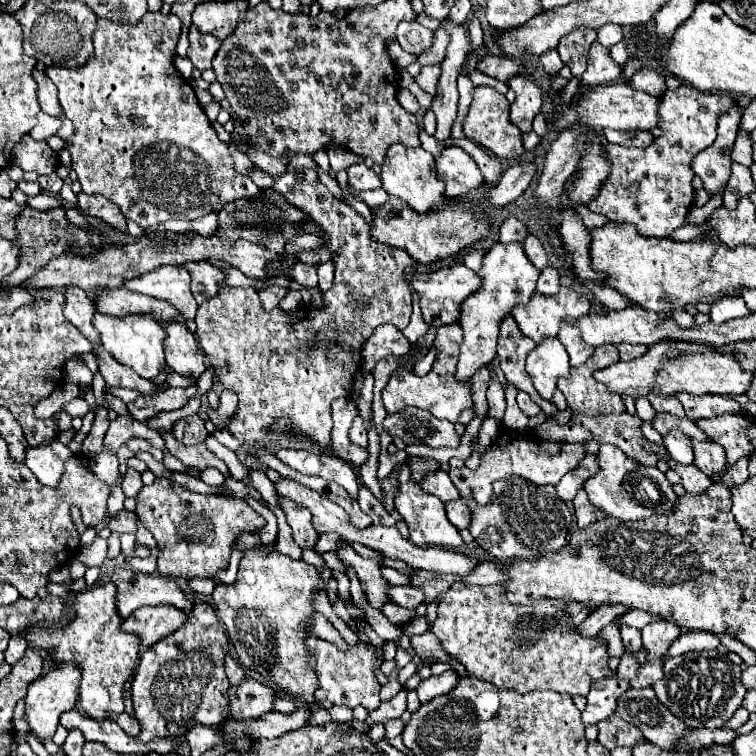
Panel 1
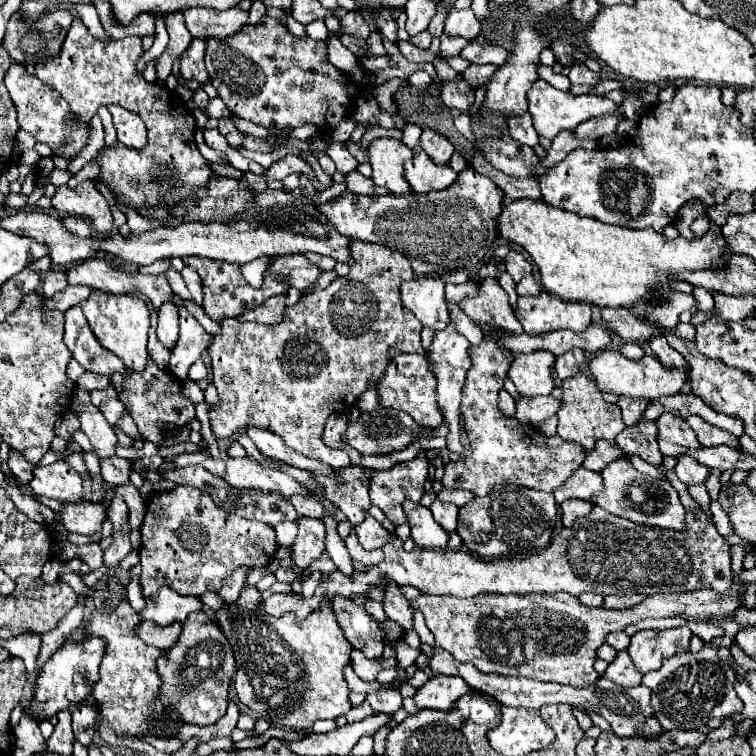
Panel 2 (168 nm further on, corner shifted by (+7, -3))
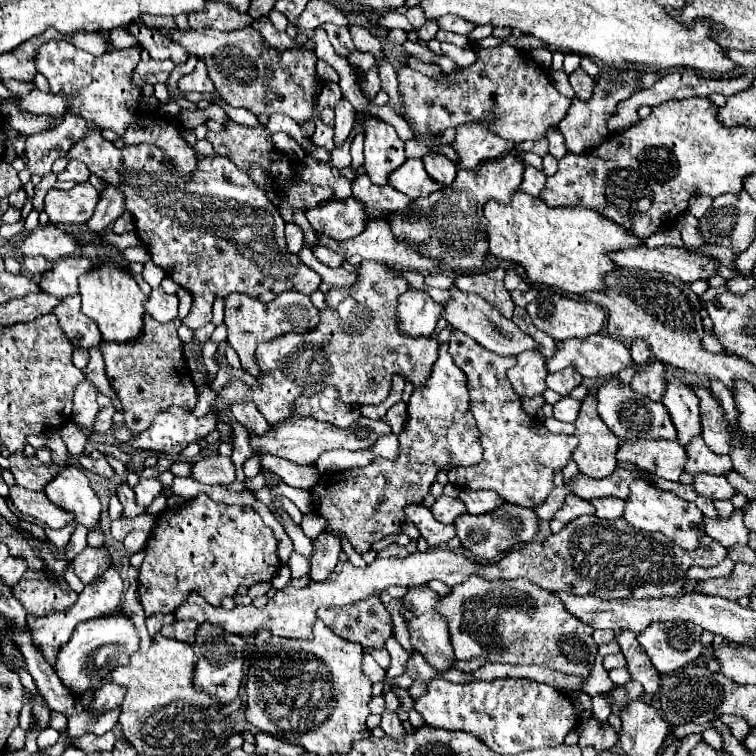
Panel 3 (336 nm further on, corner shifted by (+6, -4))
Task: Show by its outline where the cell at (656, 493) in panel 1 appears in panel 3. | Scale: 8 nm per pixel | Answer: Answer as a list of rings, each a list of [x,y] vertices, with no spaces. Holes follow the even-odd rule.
[[[633,480],[631,482],[631,496],[625,500],[625,510],[623,510],[623,518],[639,528],[639,530],[647,530],[647,532],[661,532],[667,538],[675,540],[681,548],[685,550],[693,550],[699,544],[699,536],[705,534],[705,526],[703,526],[703,512],[699,512],[699,508],[693,502],[687,502],[679,496],[675,496],[673,492],[661,490],[657,486],[653,486],[647,480]]]

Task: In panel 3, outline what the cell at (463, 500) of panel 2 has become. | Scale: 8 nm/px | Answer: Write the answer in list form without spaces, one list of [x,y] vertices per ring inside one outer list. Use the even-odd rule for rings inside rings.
[[[461,490],[459,498],[463,500],[469,514],[491,512],[503,502],[503,498],[499,498],[495,492],[473,492],[473,490]]]

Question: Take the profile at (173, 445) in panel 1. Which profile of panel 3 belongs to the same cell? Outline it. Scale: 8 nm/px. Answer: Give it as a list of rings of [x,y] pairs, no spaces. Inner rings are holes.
[[[145,314],[145,334],[135,344],[105,342],[101,346],[101,354],[105,358],[105,372],[123,404],[125,426],[133,434],[147,430],[151,426],[151,418],[155,418],[169,406],[181,406],[189,410],[197,404],[197,392],[193,388],[191,372],[181,354],[181,340],[177,336],[179,326],[181,320],[173,320],[171,324],[159,324],[149,314]]]

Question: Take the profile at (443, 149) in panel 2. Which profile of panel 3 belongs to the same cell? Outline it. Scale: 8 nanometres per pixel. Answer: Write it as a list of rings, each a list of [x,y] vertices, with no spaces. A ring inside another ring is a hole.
[[[429,152],[429,154],[423,156],[423,164],[425,164],[427,174],[429,174],[433,180],[443,182],[445,186],[449,186],[449,184],[455,180],[457,168],[455,168],[455,164],[453,164],[447,156],[443,156],[443,154],[439,154],[439,152]]]

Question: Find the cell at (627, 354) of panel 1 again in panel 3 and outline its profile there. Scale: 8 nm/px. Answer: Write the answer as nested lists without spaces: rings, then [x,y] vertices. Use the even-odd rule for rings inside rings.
[[[633,340],[629,346],[629,352],[631,352],[631,358],[637,360],[635,364],[645,364],[649,360],[649,348],[643,340]]]

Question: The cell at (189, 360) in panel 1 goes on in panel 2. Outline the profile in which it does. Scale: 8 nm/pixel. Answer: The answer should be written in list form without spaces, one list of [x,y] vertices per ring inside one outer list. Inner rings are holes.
[[[170,301],[158,309],[158,339],[172,349],[178,341],[178,307]]]

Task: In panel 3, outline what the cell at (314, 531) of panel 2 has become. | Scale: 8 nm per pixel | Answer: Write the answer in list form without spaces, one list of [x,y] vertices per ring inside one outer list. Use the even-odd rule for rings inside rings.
[[[319,534],[311,542],[313,542],[313,554],[309,558],[311,562],[309,578],[315,582],[321,582],[333,572],[339,560],[337,556],[341,552],[341,544],[339,544],[339,538],[333,534]]]

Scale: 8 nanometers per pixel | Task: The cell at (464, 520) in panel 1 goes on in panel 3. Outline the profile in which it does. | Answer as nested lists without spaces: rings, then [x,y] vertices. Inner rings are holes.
[[[439,496],[437,502],[433,504],[431,512],[433,512],[433,516],[435,516],[439,522],[443,522],[443,524],[453,524],[455,518],[461,516],[461,514],[465,514],[467,510],[465,510],[465,506],[463,506],[463,502],[461,502],[459,498]]]

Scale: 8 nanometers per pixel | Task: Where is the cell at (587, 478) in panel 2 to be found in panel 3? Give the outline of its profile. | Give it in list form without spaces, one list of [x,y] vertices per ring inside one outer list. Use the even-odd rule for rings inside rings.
[[[603,498],[603,500],[589,500],[595,506],[595,516],[597,518],[607,518],[607,520],[617,520],[623,514],[623,500],[619,498]]]

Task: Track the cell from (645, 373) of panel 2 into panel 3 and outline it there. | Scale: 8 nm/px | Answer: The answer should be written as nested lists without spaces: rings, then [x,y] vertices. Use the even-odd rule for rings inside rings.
[[[593,334],[585,340],[571,338],[571,340],[565,340],[565,342],[557,342],[557,354],[551,360],[547,360],[547,370],[559,372],[559,370],[567,368],[569,364],[575,364],[577,372],[583,378],[603,378],[603,380],[611,380],[621,370],[635,366],[629,350],[625,348],[625,344],[621,340],[615,340],[615,338],[609,338],[609,336],[599,336],[599,334]]]

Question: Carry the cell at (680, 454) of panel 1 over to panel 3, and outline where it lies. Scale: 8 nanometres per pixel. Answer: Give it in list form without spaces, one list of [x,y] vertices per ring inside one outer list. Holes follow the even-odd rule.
[[[695,474],[693,476],[693,484],[697,494],[707,496],[711,500],[729,500],[735,490],[731,488],[731,484],[727,484],[725,476],[715,476],[715,474]]]

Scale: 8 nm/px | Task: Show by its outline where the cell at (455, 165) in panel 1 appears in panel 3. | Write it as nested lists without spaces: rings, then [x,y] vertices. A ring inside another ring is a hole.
[[[409,158],[403,162],[403,166],[391,172],[389,184],[413,200],[419,196],[429,196],[431,192],[443,188],[443,184],[435,184],[435,180],[427,176],[423,162],[419,158]]]

